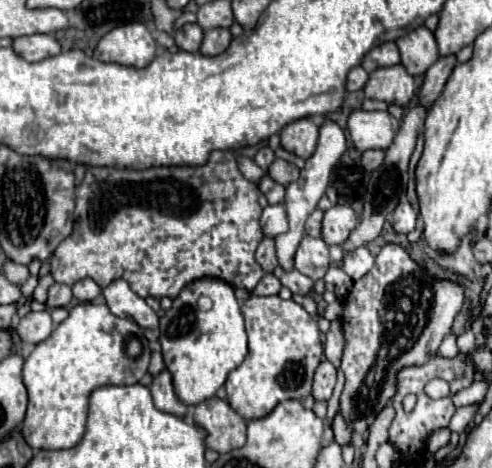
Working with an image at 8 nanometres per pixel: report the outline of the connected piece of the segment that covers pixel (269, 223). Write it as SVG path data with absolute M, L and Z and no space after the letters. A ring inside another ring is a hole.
M270 204L264 208L262 218L260 218L262 230L266 236L278 236L288 230L288 218L286 218L286 208L284 204Z

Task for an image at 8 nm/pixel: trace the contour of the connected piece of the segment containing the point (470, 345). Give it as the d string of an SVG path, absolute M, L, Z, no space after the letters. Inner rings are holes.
M466 328L466 330L458 336L458 348L460 348L460 352L472 356L472 352L474 352L474 340L476 340L476 338L474 338L472 328Z

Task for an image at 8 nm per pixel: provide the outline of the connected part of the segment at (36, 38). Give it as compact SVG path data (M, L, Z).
M50 34L20 36L12 42L12 50L28 62L40 62L44 58L60 54L60 44Z

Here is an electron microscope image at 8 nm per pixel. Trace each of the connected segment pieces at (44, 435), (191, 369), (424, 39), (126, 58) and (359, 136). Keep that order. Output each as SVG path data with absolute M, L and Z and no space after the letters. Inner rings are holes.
M104 302L76 304L50 338L36 344L24 360L22 376L28 390L28 412L20 428L24 440L34 450L76 446L84 436L90 392L106 384L136 384L146 374L148 364L148 340L134 320L114 316Z
M200 278L184 286L182 292L174 298L172 308L160 318L160 344L162 344L164 364L172 372L176 394L180 396L180 400L184 404L198 404L206 398L212 398L218 392L218 388L224 386L228 372L232 372L248 354L244 316L242 316L242 306L236 298L236 288L220 278ZM200 296L208 296L212 300L212 308L208 312L198 310Z
M420 26L396 40L396 46L402 56L402 64L412 76L424 74L436 60L438 60L438 48L434 34L426 28Z
M124 24L104 34L94 50L100 62L114 62L130 68L146 68L156 56L156 42L150 30L140 24Z
M352 110L348 116L348 132L354 146L364 152L372 148L388 148L398 130L398 120L386 110Z

